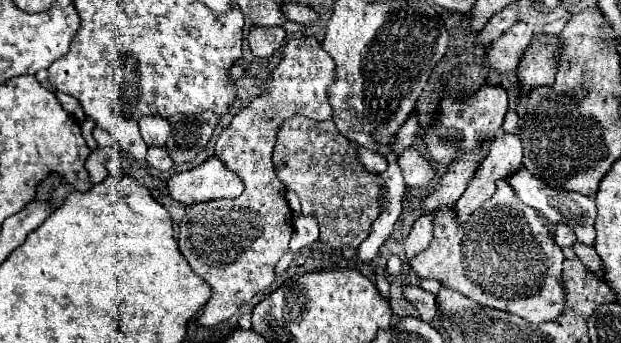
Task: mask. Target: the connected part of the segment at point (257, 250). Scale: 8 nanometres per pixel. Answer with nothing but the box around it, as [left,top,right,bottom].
[180,37,336,327]

